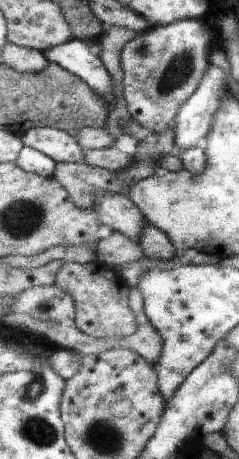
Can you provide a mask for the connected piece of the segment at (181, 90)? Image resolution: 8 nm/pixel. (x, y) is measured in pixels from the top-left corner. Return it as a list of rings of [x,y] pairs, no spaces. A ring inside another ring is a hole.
[[[186,18],[152,26],[126,43],[120,55],[123,93],[131,118],[140,127],[163,133],[175,120],[178,109],[197,89],[209,67],[208,40],[202,20]]]

